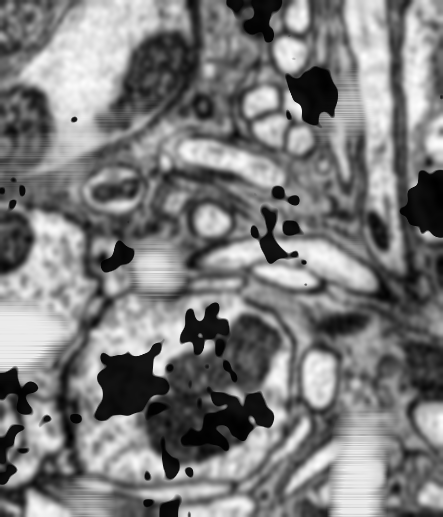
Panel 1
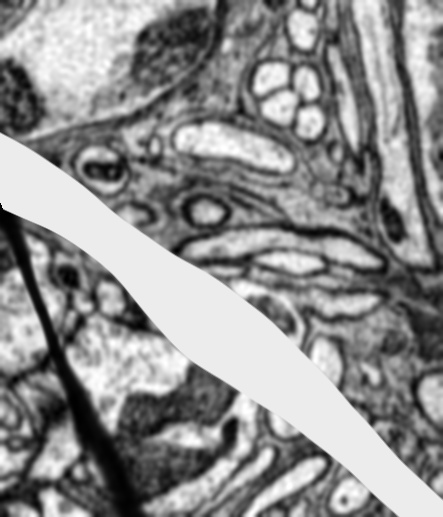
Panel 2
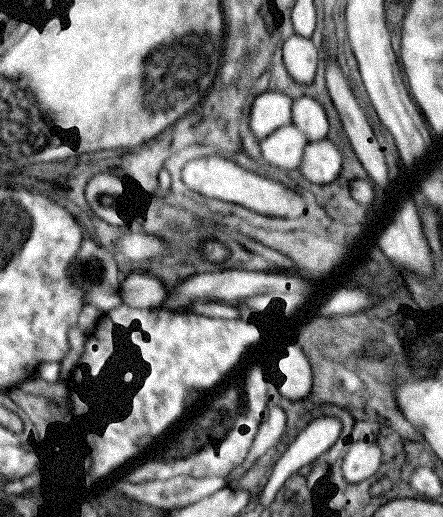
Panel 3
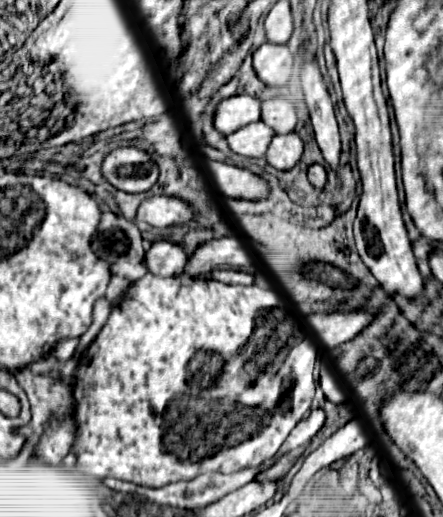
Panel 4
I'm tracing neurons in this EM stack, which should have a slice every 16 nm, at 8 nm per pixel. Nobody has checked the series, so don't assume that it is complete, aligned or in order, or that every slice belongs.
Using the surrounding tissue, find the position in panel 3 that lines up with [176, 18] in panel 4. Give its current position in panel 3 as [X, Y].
[218, 2]

